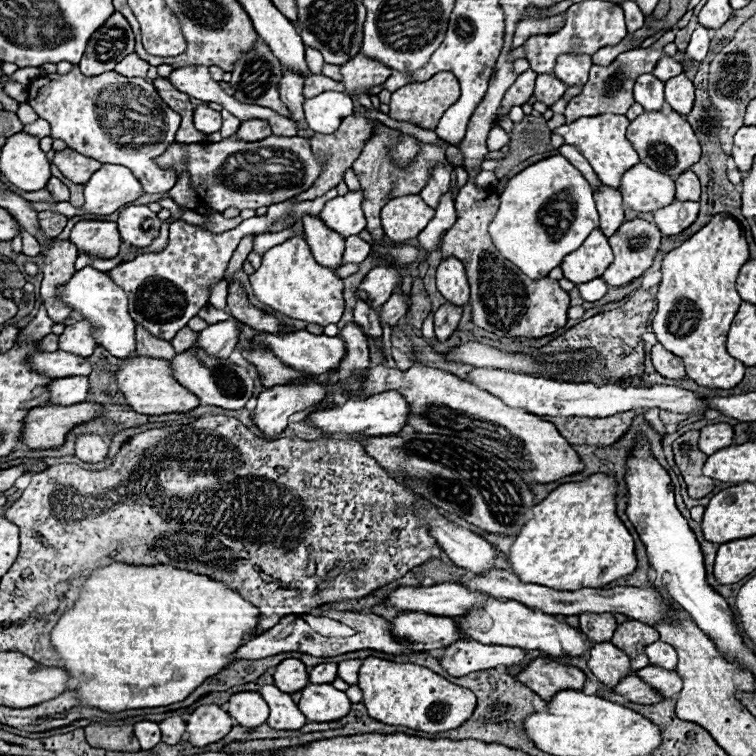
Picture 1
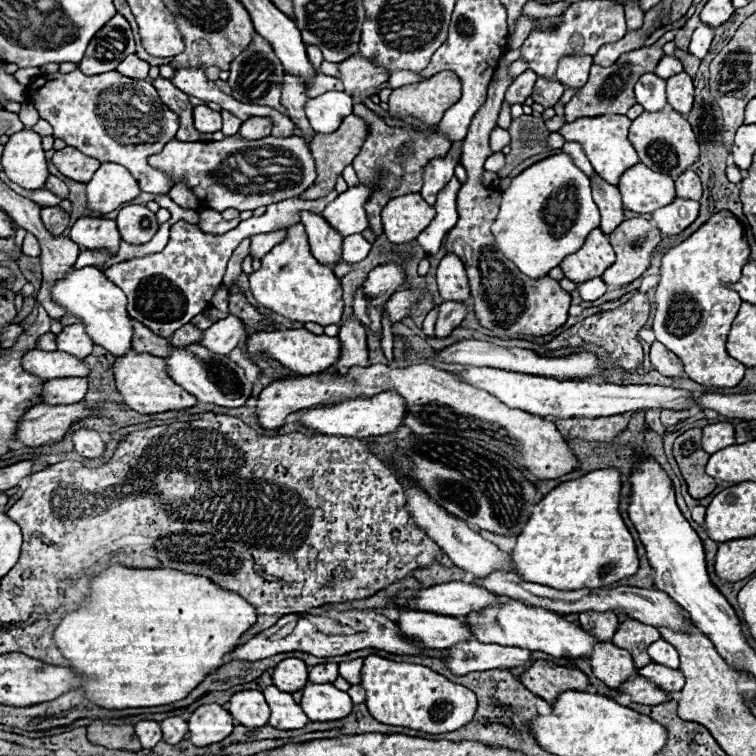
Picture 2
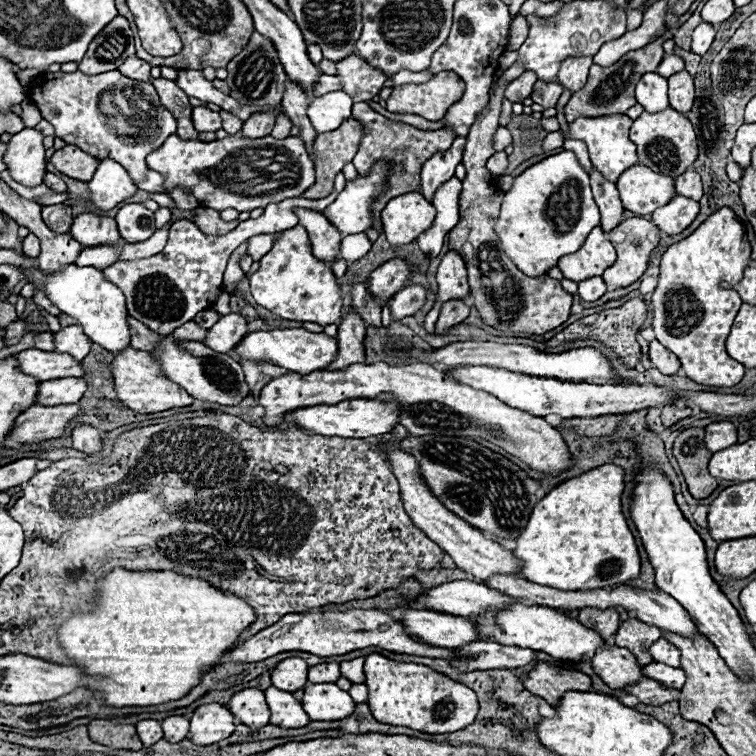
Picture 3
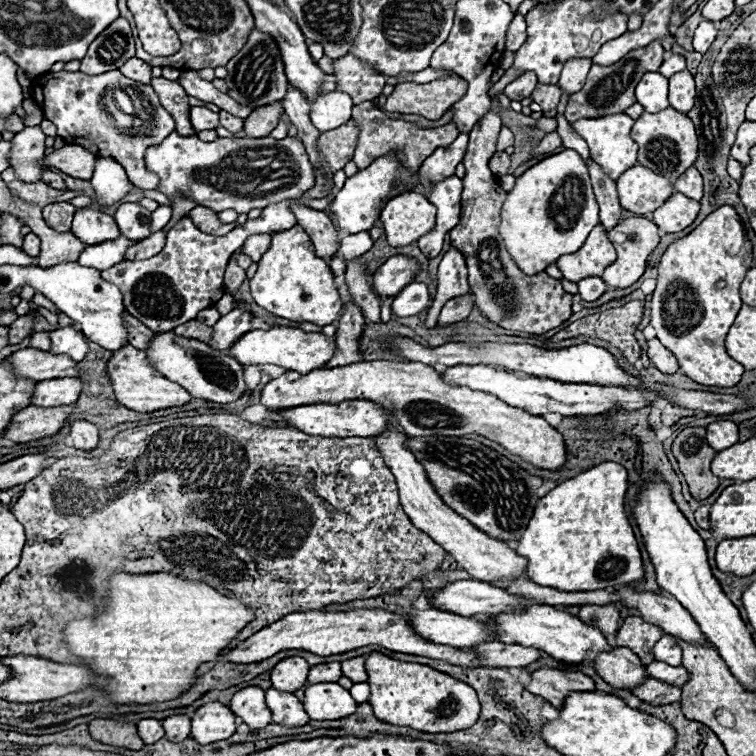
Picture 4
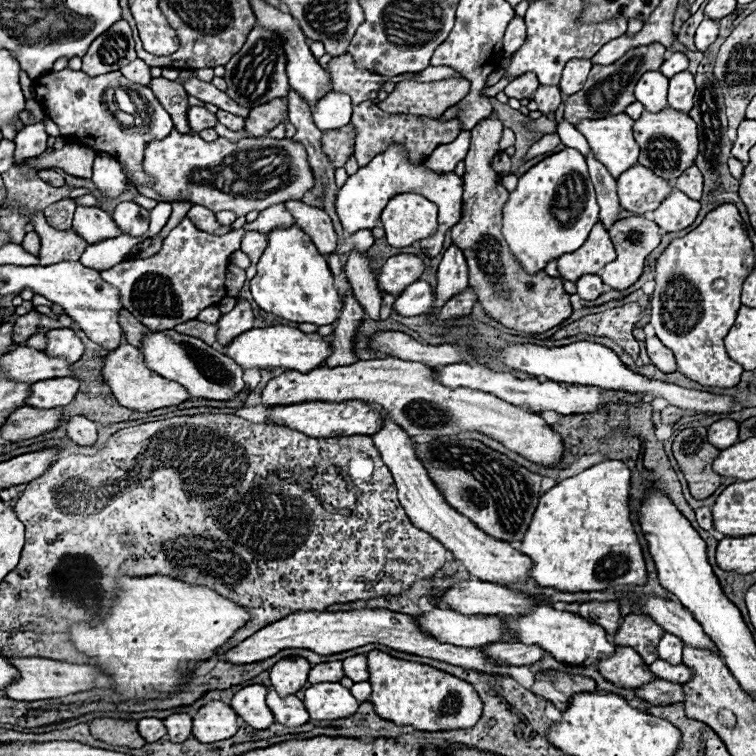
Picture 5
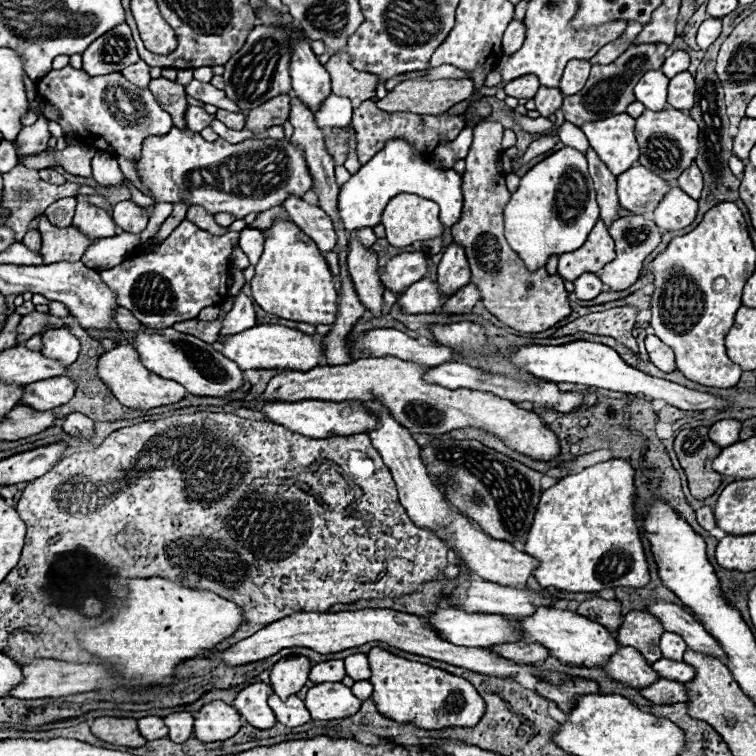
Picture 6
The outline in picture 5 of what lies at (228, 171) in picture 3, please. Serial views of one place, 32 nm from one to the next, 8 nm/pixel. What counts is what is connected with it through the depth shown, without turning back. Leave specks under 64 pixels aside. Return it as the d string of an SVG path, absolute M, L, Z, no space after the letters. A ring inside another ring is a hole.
M172 130L164 140L150 142L144 150L142 166L156 178L152 186L166 202L188 200L206 206L212 212L232 210L244 216L252 210L264 210L286 200L300 200L314 186L314 174L306 158L304 146L292 138L242 138L230 142L218 138L204 142L196 132L180 134Z

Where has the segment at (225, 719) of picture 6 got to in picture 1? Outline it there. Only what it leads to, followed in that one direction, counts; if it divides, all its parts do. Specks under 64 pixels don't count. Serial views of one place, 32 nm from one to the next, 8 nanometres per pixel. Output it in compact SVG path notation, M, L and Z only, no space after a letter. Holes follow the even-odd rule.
M216 704L196 708L186 720L184 740L192 746L208 746L222 740L232 728L232 718Z

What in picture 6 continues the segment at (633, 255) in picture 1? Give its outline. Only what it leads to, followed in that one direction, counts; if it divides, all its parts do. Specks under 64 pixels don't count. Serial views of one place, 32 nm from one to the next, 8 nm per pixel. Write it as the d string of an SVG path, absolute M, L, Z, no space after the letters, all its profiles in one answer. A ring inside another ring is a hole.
M636 214L626 216L626 218L618 218L608 230L610 230L610 236L614 238L618 256L610 264L606 264L598 272L598 276L610 290L626 290L628 286L632 286L638 280L644 258L660 244L660 230L652 220L646 220L644 216L636 216Z

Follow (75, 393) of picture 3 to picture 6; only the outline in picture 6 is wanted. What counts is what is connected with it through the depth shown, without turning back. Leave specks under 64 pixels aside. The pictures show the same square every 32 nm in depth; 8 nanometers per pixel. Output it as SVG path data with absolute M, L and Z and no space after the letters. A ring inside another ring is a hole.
M68 376L48 378L26 386L24 404L34 410L52 410L70 402L74 392L76 392L76 382L70 380Z

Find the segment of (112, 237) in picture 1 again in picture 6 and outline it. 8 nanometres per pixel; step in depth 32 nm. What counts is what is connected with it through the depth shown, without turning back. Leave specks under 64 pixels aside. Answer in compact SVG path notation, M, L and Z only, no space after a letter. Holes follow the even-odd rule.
M84 194L76 196L76 200L78 200L78 206L76 206L76 214L74 214L74 226L80 232L84 232L90 240L116 236L116 224L106 210L86 204Z

